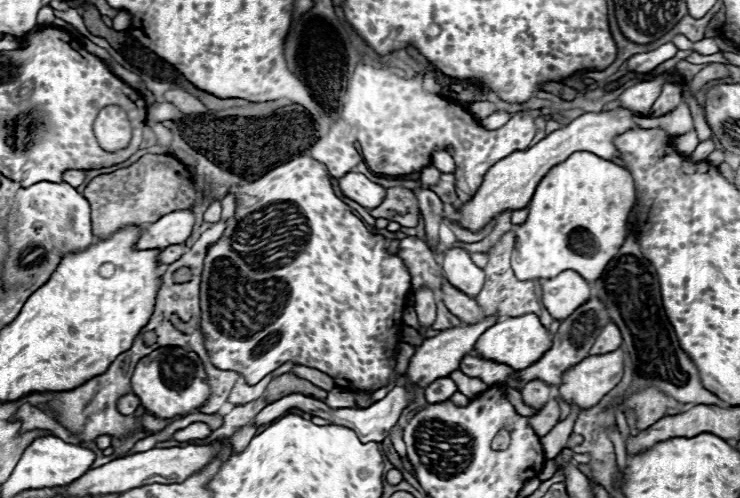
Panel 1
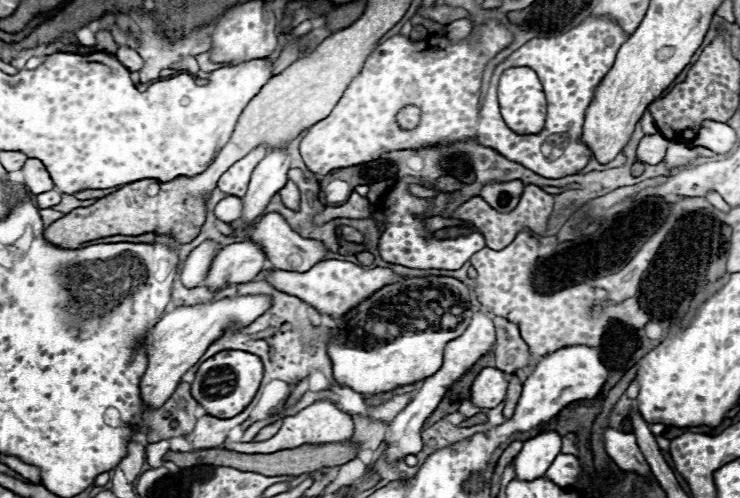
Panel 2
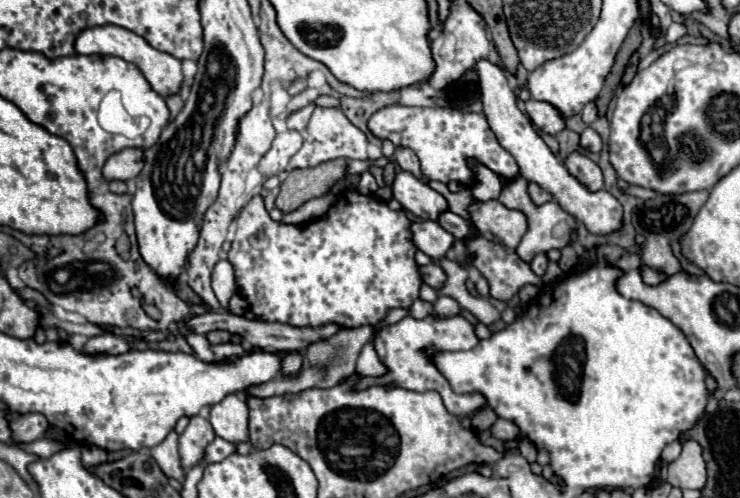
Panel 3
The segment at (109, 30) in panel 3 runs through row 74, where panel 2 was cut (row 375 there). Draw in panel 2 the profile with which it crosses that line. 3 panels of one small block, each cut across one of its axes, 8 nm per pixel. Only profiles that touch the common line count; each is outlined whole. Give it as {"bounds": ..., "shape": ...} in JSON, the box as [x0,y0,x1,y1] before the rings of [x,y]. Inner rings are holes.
{"bounds":[140,294,272,408],"shape":[[[246,294],[246,296],[230,296],[222,300],[200,302],[194,306],[176,306],[174,310],[166,312],[160,322],[148,332],[144,344],[148,350],[148,368],[140,382],[142,400],[150,408],[162,406],[180,384],[180,378],[192,368],[206,348],[222,338],[226,330],[240,330],[252,324],[260,314],[268,312],[272,306],[272,298],[266,294]]]}

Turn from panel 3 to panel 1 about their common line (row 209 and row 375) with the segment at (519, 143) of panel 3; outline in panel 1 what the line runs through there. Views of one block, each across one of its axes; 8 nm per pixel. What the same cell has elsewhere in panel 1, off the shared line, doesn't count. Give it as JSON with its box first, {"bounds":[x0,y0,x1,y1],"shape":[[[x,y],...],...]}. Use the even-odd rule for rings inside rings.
{"bounds":[558,350,624,410],"shape":[[[624,350],[602,356],[588,356],[564,372],[558,396],[566,404],[576,404],[580,410],[596,406],[622,378]]]}

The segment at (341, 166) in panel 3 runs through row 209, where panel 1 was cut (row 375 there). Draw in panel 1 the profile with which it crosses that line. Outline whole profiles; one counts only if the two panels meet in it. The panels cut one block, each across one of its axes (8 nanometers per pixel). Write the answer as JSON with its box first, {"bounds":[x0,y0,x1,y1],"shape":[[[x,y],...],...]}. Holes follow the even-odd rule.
{"bounds":[264,372,326,402],"shape":[[[286,372],[286,374],[276,376],[276,378],[268,384],[268,388],[266,388],[266,392],[264,392],[264,398],[266,398],[268,402],[274,402],[274,400],[278,400],[278,398],[282,398],[282,396],[286,396],[286,394],[292,394],[292,392],[308,394],[308,396],[314,396],[314,398],[320,398],[320,400],[326,398],[326,390],[314,386],[312,382],[308,382],[308,380],[304,380],[304,378],[298,378],[298,376],[292,374],[292,372]]]}

